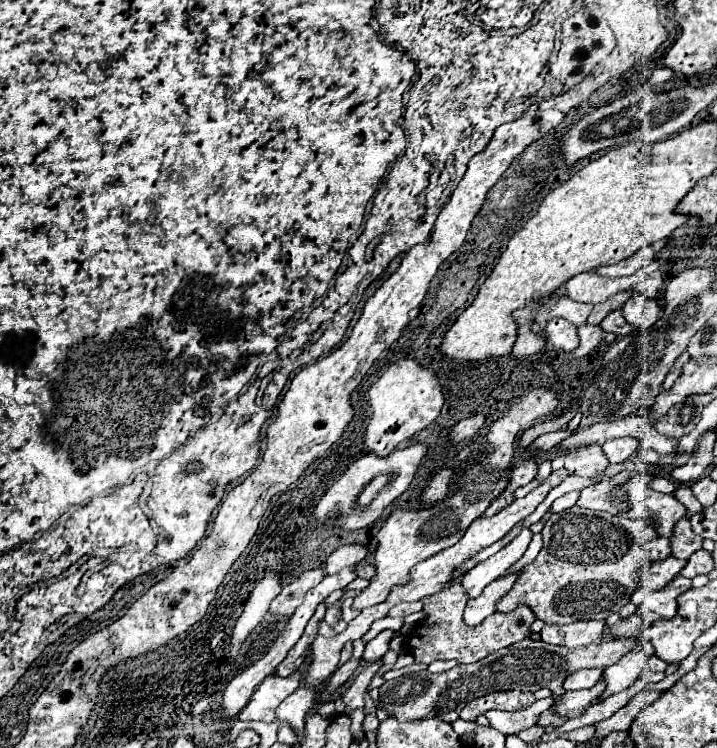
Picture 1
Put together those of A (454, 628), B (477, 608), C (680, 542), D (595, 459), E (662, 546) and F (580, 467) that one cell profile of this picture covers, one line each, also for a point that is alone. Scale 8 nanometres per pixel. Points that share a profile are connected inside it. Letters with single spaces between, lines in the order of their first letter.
A
B
C
D F
E

